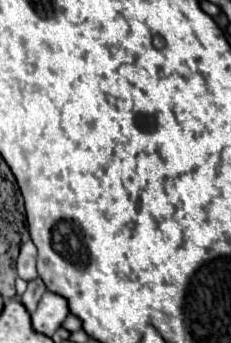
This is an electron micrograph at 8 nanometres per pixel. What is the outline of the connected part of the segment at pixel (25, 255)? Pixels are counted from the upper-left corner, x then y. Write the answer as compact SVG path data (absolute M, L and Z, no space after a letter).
M28 241L20 247L20 255L16 259L16 269L18 269L18 277L22 277L24 281L32 281L38 277L38 273L36 273L36 247L32 241Z

